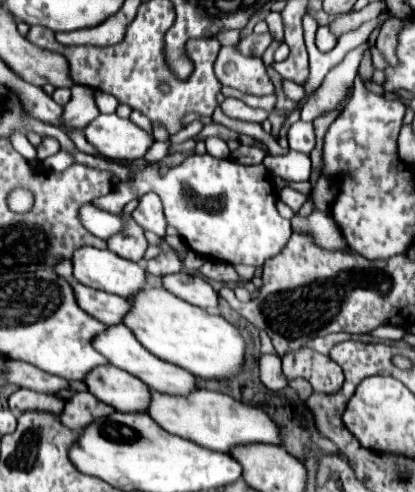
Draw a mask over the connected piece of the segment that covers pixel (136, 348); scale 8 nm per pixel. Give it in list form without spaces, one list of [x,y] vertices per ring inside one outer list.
[[[118,324],[118,326],[110,326],[106,332],[98,334],[94,338],[94,348],[106,356],[116,368],[122,368],[126,372],[130,372],[132,376],[140,378],[144,384],[148,384],[152,390],[156,392],[164,392],[164,394],[172,394],[172,396],[188,396],[190,392],[194,392],[198,386],[196,386],[196,378],[180,368],[180,366],[174,366],[170,362],[164,362],[160,358],[156,358],[154,354],[150,354],[134,336],[134,332],[130,328],[126,328],[124,324]]]

